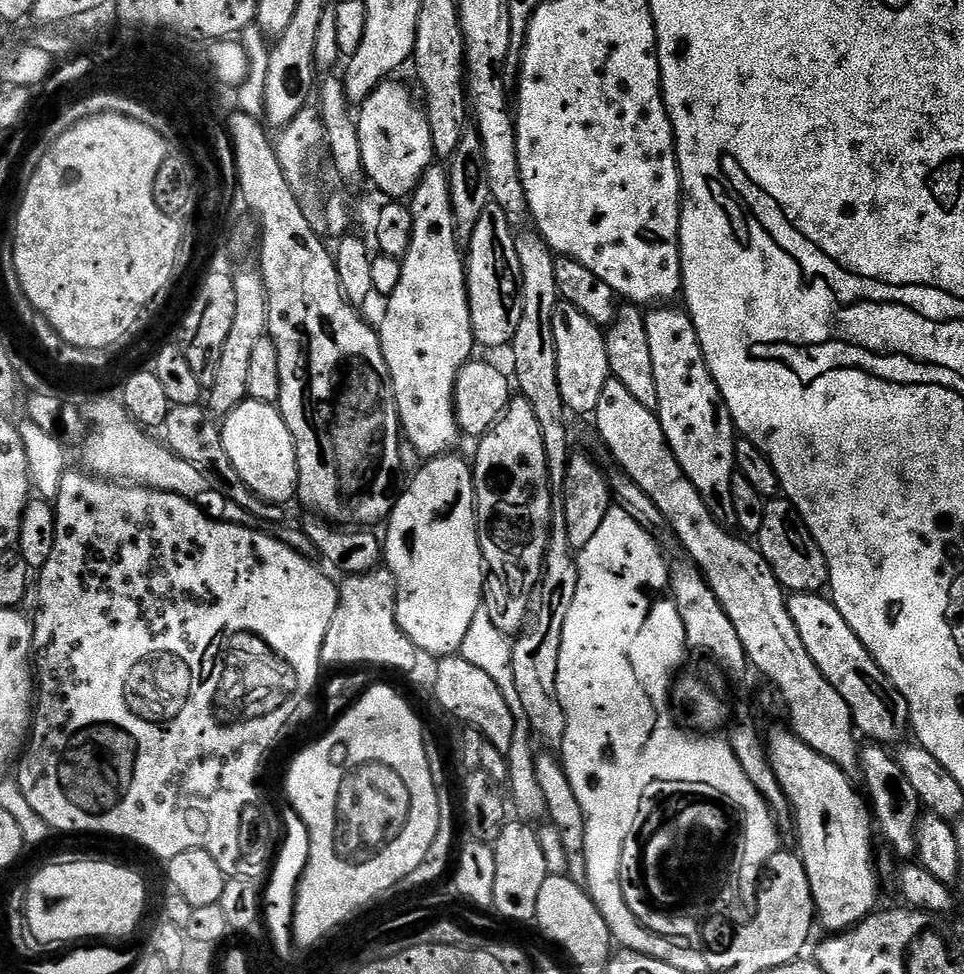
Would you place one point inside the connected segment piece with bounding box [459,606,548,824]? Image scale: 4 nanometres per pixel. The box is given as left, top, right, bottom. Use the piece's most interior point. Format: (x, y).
(486, 647)

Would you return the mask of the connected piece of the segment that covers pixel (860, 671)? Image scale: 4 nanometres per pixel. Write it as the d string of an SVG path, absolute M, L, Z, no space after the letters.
M797 592L788 596L788 609L794 626L798 626L798 634L802 634L802 642L806 642L806 650L810 650L810 658L814 658L830 686L846 698L859 735L869 736L868 740L877 745L903 745L904 731L907 733L910 728L906 698L902 698L890 678L876 665L874 657L862 646L854 630L850 630L846 618L842 618L831 599L824 594Z

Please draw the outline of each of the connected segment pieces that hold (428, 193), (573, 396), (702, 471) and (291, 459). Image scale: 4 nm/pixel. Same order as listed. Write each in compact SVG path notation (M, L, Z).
M443 167L427 168L420 184L410 197L410 207L414 226L410 246L405 250L400 265L402 278L387 297L388 309L378 323L380 349L386 358L388 373L392 379L392 389L396 399L396 409L400 415L402 436L420 458L435 458L451 453L462 433L456 421L456 407L452 395L456 389L456 379L461 368L473 359L474 337L468 305L468 281L466 260L462 255L462 245L456 239L456 219L450 202L450 182Z
M557 302L552 315L554 346L558 354L558 390L564 399L565 409L572 412L595 413L602 386L610 373L606 354L605 333L601 325L590 322L582 310L563 302Z
M656 306L645 315L646 339L650 341L650 362L654 362L654 383L658 386L657 416L663 433L674 456L678 458L683 472L691 480L691 484L699 491L706 508L714 518L725 527L736 525L734 502L730 495L730 478L735 472L733 448L736 445L735 424L725 406L722 394L710 374L708 364L698 342L698 334L691 316L683 307Z
M247 399L222 420L222 442L238 478L268 504L288 506L297 499L298 466L294 438L276 404Z

